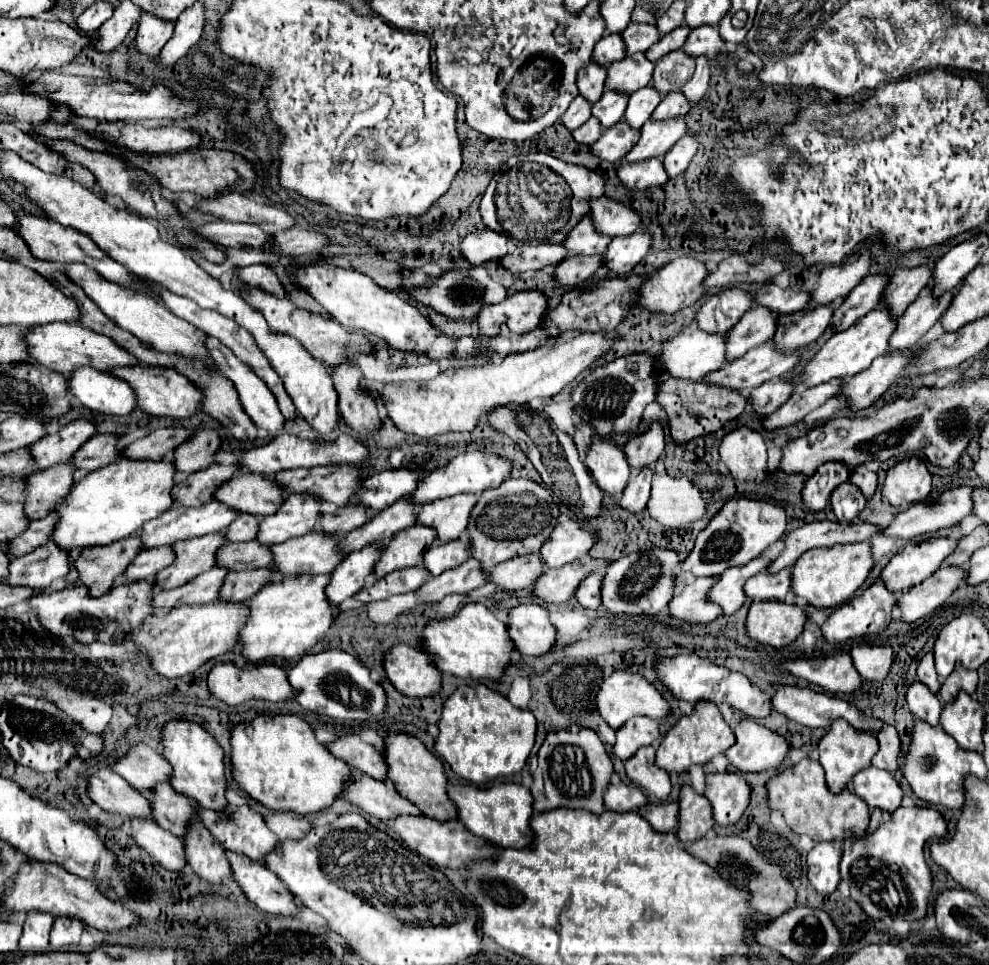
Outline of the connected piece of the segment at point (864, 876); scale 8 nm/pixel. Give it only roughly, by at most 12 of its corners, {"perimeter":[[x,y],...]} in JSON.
{"perimeter":[[932,808],[872,812],[840,876],[874,920],[930,906]]}

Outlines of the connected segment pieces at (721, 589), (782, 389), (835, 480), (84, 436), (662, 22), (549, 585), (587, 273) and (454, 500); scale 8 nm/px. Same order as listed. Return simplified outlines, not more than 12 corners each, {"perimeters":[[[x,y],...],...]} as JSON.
{"perimeters":[[[760,556],[728,568],[710,588],[708,600],[724,616],[744,604],[744,582],[768,566]],[[782,380],[750,392],[756,416],[772,414],[788,400],[794,384]],[[844,462],[822,464],[802,490],[810,510],[824,510],[850,478]],[[74,420],[30,446],[36,470],[68,462],[96,434],[92,420]],[[674,2],[656,22],[660,36],[684,24],[686,2]],[[584,554],[548,568],[532,586],[546,604],[568,602],[576,584],[606,566]],[[568,256],[554,270],[556,286],[576,288],[600,256]],[[476,496],[420,506],[416,522],[434,528],[438,542],[458,540]]]}

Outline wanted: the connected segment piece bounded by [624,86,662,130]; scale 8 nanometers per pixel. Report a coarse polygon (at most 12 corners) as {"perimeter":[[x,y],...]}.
{"perimeter":[[652,86],[628,100],[624,120],[640,130],[662,96]]}

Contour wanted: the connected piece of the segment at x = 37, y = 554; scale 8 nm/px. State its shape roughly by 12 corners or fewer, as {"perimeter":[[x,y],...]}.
{"perimeter":[[46,542],[12,558],[8,586],[50,588],[68,574],[68,552]]}

